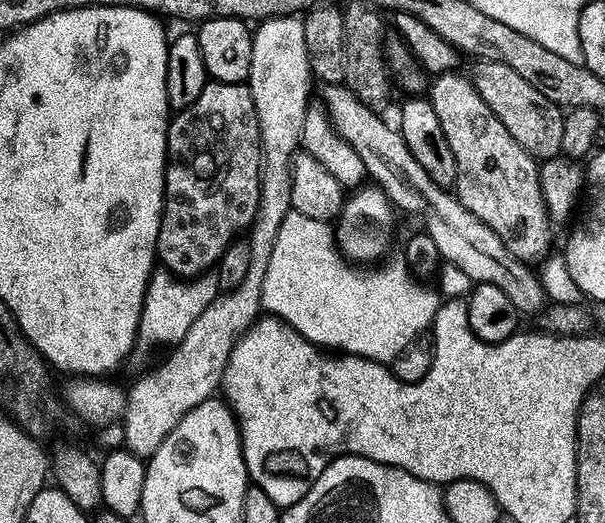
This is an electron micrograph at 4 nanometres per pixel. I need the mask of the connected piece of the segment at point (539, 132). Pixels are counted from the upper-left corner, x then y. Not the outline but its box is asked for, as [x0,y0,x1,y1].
[472,60,564,162]

